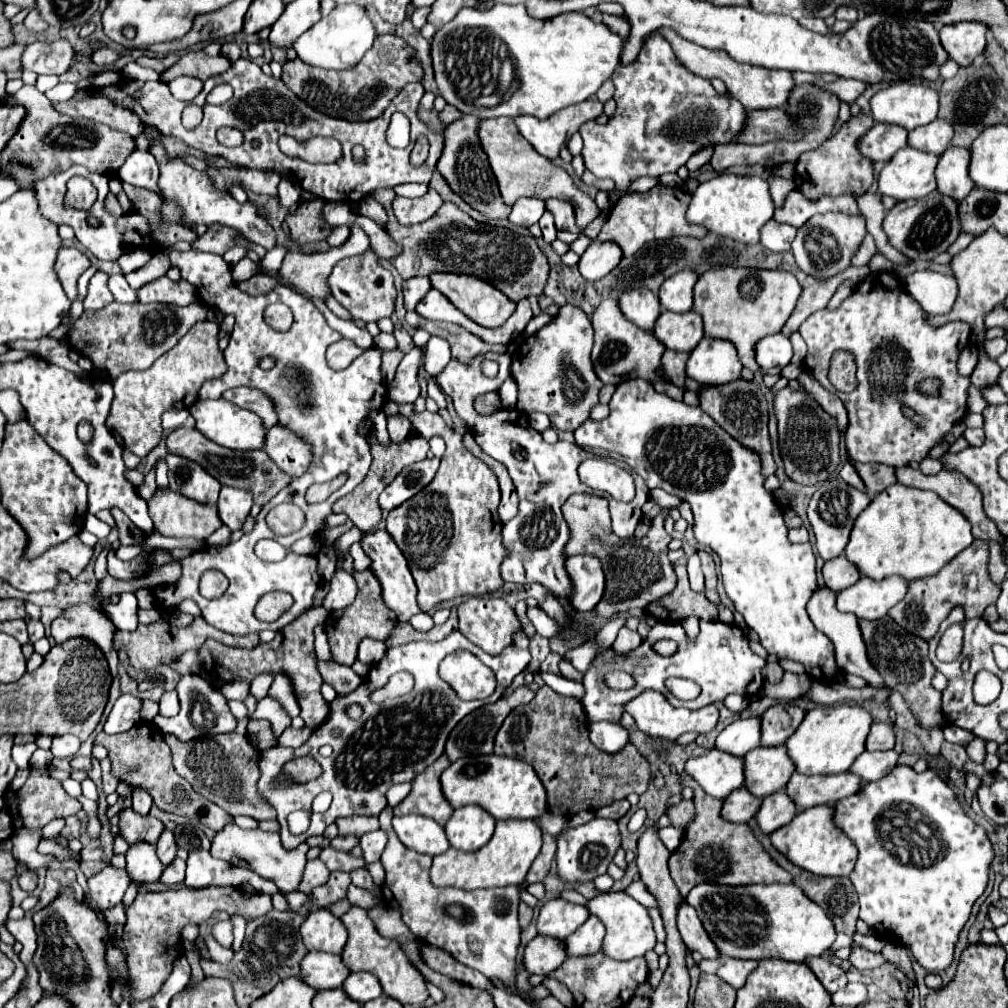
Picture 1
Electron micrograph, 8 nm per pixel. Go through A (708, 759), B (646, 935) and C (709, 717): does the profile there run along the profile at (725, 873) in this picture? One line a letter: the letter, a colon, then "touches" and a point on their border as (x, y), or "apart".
A: touches (707, 793)
B: apart
C: apart

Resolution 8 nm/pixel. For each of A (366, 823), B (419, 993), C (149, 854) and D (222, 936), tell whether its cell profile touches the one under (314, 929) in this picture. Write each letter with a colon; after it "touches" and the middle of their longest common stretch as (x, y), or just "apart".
A: apart
B: touches (347, 934)
C: apart
D: apart

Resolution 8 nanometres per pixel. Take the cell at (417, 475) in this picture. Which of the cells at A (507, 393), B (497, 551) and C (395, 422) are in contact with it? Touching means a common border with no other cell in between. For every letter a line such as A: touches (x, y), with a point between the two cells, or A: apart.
A: apart
B: touches (421, 489)
C: apart

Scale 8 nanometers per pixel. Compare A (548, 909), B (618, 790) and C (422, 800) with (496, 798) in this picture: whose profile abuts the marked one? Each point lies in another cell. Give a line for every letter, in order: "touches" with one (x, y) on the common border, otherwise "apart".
A: apart
B: touches (534, 771)
C: touches (442, 788)

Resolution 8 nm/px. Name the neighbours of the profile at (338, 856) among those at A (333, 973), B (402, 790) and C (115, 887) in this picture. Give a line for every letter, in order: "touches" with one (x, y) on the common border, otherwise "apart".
A: apart
B: apart
C: apart

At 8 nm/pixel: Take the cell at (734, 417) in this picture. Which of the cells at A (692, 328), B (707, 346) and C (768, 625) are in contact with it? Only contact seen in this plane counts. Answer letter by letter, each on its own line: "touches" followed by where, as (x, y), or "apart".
A: apart
B: touches (721, 383)
C: touches (734, 438)

